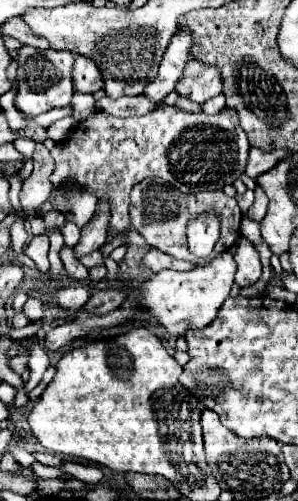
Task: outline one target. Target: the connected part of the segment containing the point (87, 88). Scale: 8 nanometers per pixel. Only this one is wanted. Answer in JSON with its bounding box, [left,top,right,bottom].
[73,55,103,93]

